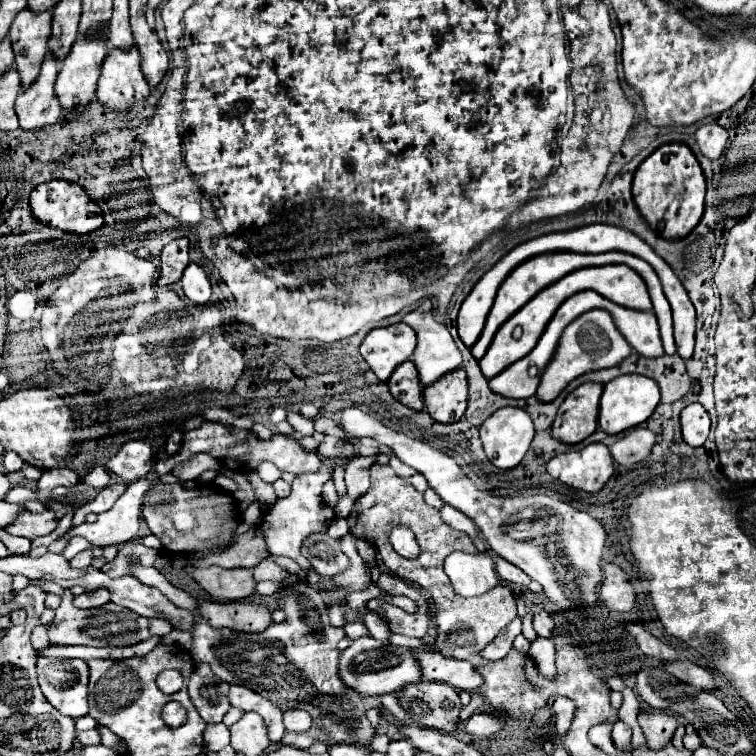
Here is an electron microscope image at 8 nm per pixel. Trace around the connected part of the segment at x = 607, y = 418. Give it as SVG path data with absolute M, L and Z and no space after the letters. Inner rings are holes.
M626 374L610 380L610 384L604 384L604 392L600 398L600 414L598 414L598 426L606 434L618 434L622 430L628 430L644 420L648 420L654 412L654 408L660 402L658 384L654 380L648 380L646 376L638 374Z

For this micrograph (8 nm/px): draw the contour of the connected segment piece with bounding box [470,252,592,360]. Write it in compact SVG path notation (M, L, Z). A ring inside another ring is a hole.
M560 252L538 254L538 256L534 256L534 258L528 258L528 260L522 262L520 266L516 266L516 268L510 272L510 276L502 282L502 286L498 288L498 294L496 294L496 300L494 300L494 308L492 308L490 314L488 314L488 320L486 320L484 332L480 334L478 342L476 342L476 344L472 346L472 350L470 350L472 356L474 356L476 360L480 360L480 358L486 354L486 350L488 350L488 346L490 346L490 342L492 342L496 330L498 330L498 328L500 328L500 326L502 326L512 314L516 314L516 312L518 312L528 300L532 300L534 294L538 294L542 288L554 284L554 282L560 280L562 276L566 276L566 274L570 274L570 272L574 272L574 270L586 268L586 266L592 266L592 260L560 258Z

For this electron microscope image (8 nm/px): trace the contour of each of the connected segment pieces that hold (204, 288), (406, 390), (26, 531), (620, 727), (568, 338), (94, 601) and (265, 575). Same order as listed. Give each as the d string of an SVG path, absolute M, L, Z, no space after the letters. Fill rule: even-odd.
M188 264L188 268L184 270L182 276L182 288L184 294L194 302L194 304L206 304L210 300L210 282L204 274L204 270L198 264Z
M404 362L400 364L394 374L388 380L390 392L396 400L400 400L404 406L412 410L422 410L424 408L424 396L422 396L422 386L418 380L418 370L414 362Z
M46 508L44 512L22 510L22 512L18 512L18 520L14 520L14 524L10 524L10 528L6 532L34 540L36 536L50 534L56 526L58 526L56 512L52 512L50 508Z
M616 722L614 724L614 730L612 730L612 740L616 744L618 750L624 750L628 744L630 744L630 738L632 738L632 730L628 724L624 722Z
M602 308L588 310L586 314L578 316L574 322L570 322L570 326L564 330L564 334L562 334L562 338L558 342L556 354L554 354L554 358L550 360L548 368L542 374L542 382L540 382L538 390L536 390L536 396L542 402L550 402L550 400L554 400L554 396L558 396L566 388L566 384L570 380L574 380L580 374L590 372L590 370L618 366L630 354L632 354L632 346L618 332L610 312L606 312Z
M100 588L100 590L92 590L92 592L84 592L80 596L74 596L74 606L76 608L98 608L102 604L106 604L110 600L108 590Z
M262 560L262 564L256 564L252 568L254 572L254 580L284 580L284 576L288 574L284 568L280 568L278 564L274 564L272 560Z

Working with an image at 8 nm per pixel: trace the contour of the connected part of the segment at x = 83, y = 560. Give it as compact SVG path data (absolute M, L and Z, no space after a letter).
M90 546L88 550L80 552L78 556L74 556L74 558L70 560L70 566L72 566L72 568L86 568L86 566L90 566L90 562L92 562L92 546Z

